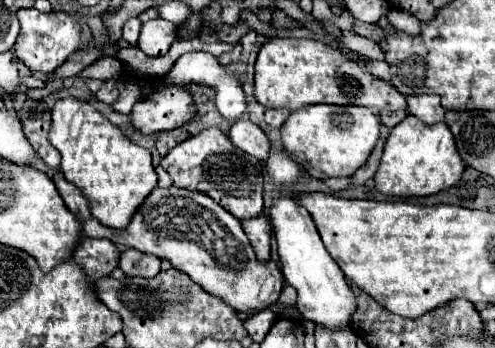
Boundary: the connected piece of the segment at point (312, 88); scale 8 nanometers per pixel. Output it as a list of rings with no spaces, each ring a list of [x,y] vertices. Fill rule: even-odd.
[[[274,38],[266,42],[256,58],[256,76],[254,76],[254,96],[266,108],[288,108],[298,110],[308,104],[356,104],[370,106],[374,110],[404,110],[406,98],[386,80],[376,78],[364,68],[364,64],[348,58],[348,54],[336,46],[326,44],[314,38]]]

